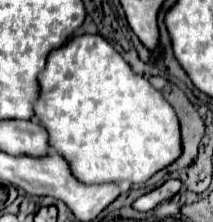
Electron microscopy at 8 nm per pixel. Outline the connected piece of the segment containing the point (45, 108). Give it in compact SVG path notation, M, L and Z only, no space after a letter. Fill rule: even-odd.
M76 35L60 45L60 49L52 49L44 69L38 73L38 85L40 95L34 103L34 119L44 125L50 149L68 161L78 181L144 183L180 157L180 127L174 109L144 77L130 69L102 35Z

